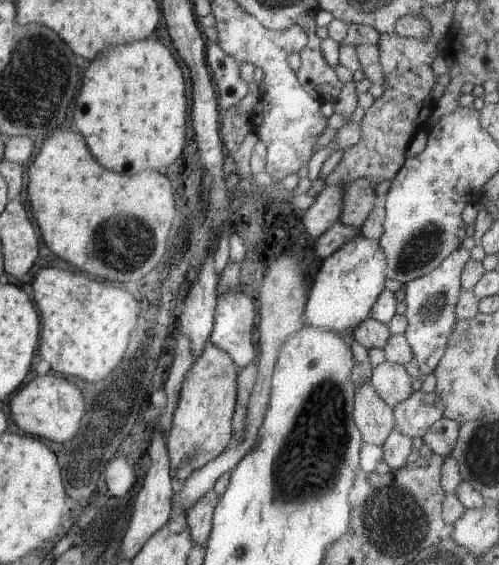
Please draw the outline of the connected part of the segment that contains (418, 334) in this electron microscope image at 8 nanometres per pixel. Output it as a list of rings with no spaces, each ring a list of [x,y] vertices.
[[[459,246],[457,251],[453,251],[431,273],[422,275],[419,279],[414,279],[403,287],[405,290],[403,301],[407,305],[404,315],[407,318],[407,329],[403,335],[407,337],[407,341],[411,345],[413,359],[419,363],[419,371],[423,378],[434,373],[447,349],[449,337],[455,329],[457,321],[455,309],[463,290],[460,275],[469,258],[470,251]]]

